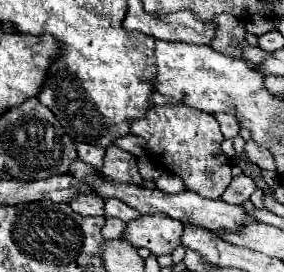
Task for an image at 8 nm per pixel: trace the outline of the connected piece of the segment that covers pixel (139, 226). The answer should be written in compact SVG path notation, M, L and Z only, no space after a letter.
M141 215L127 223L123 239L133 247L145 247L153 255L171 255L181 245L183 223L169 215Z

